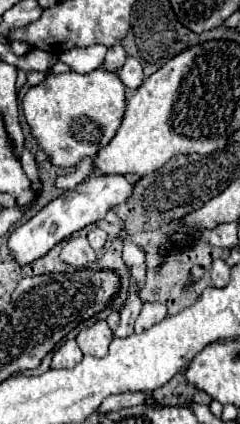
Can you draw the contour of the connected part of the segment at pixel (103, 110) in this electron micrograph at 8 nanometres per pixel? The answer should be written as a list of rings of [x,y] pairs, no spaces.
[[[99,67],[85,75],[75,73],[75,71],[49,73],[39,85],[31,87],[23,95],[21,107],[23,107],[25,121],[31,127],[31,135],[35,137],[39,149],[49,155],[51,163],[55,167],[75,167],[83,157],[97,155],[97,151],[103,149],[115,137],[127,103],[125,103],[125,87],[121,79],[115,73]]]

